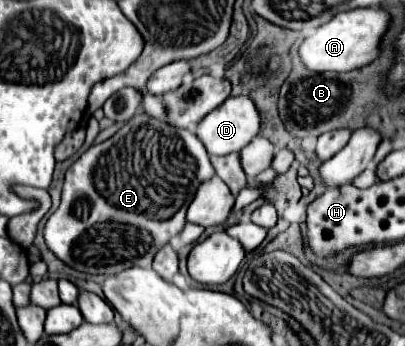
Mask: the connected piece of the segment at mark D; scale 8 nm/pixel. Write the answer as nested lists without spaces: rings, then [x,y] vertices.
[[[240,95],[228,97],[220,107],[216,107],[216,111],[210,111],[202,119],[196,135],[200,137],[210,155],[228,155],[246,147],[258,135],[258,131],[260,131],[260,111],[250,97]]]

